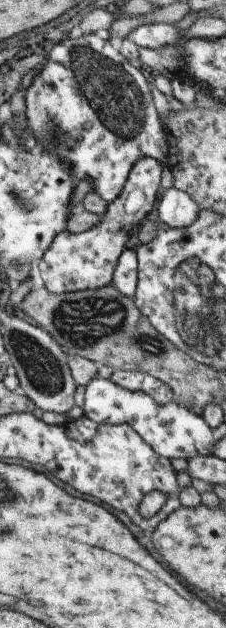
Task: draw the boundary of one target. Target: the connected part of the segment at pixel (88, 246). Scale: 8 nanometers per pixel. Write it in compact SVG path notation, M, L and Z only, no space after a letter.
M151 157L139 159L131 168L123 191L107 204L98 224L84 232L71 233L65 228L58 233L38 265L44 286L51 293L66 294L96 290L111 284L119 256L127 249L125 243L130 239L131 231L137 229L153 211L161 177L162 164L159 161Z

